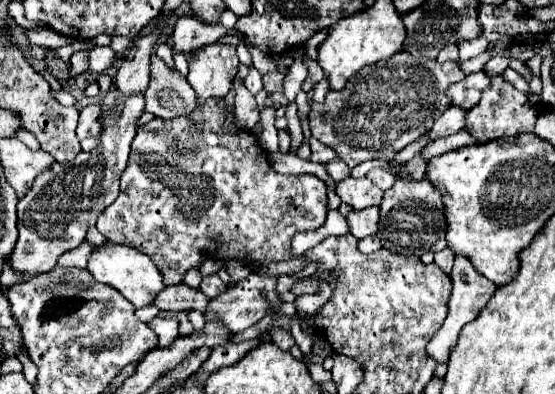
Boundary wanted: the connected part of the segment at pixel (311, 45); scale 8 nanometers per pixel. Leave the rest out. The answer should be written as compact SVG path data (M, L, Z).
M319 30L315 36L311 36L311 38L305 42L303 48L305 48L307 58L311 58L311 60L317 58L317 44L321 44L325 38L327 38L327 30Z

